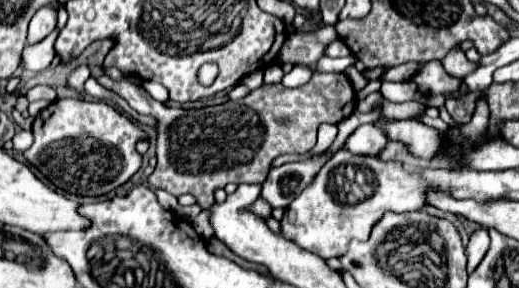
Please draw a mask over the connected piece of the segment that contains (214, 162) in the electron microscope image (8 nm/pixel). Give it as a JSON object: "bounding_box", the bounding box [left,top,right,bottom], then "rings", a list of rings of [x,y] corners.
{"bounding_box":[96,72,356,208],"rings":[[[314,72],[310,82],[300,88],[284,88],[282,84],[274,86],[262,86],[258,90],[252,90],[246,98],[238,102],[226,102],[222,106],[212,108],[200,108],[200,110],[182,110],[172,108],[156,102],[140,84],[132,84],[126,78],[112,80],[110,76],[98,76],[96,78],[100,86],[116,92],[120,98],[124,98],[130,108],[142,114],[154,114],[158,118],[158,140],[156,140],[156,156],[158,164],[154,174],[148,176],[150,186],[162,188],[174,196],[180,194],[194,194],[200,208],[208,208],[214,204],[214,190],[224,188],[228,182],[236,184],[262,184],[268,176],[270,162],[280,154],[308,154],[316,146],[316,134],[320,124],[338,124],[344,118],[348,118],[354,112],[356,106],[356,92],[346,78],[346,74],[322,74]]]}

